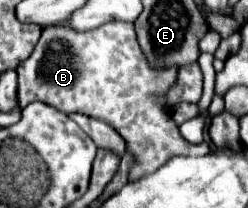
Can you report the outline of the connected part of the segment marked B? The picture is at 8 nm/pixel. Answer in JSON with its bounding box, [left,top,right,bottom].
[18,22,210,182]

